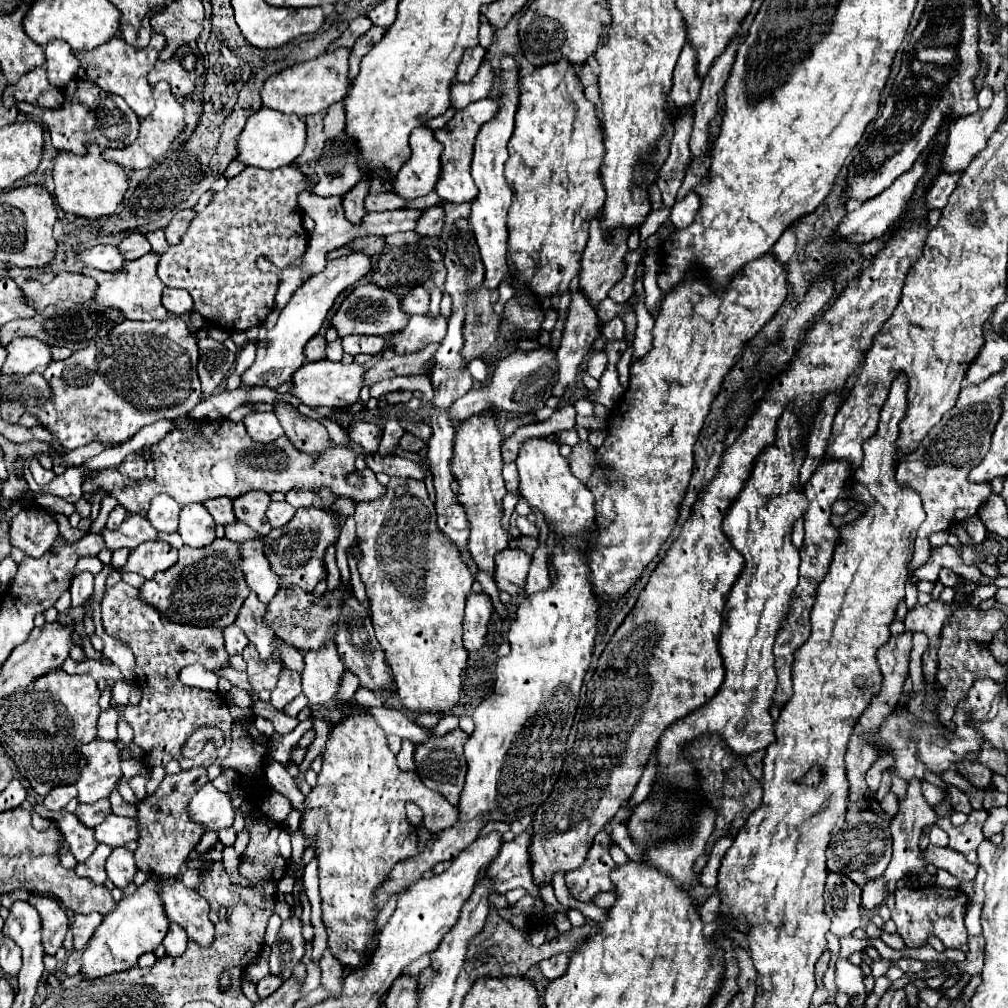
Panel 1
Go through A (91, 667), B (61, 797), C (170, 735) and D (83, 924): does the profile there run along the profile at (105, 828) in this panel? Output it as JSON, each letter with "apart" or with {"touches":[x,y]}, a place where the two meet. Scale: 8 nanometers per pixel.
{"A":"apart","B":"apart","C":"apart","D":"apart"}

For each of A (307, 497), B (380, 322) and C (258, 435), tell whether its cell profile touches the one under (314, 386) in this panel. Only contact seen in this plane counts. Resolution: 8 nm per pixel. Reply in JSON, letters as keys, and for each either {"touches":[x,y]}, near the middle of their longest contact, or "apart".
{"A":"apart","B":"apart","C":"apart"}

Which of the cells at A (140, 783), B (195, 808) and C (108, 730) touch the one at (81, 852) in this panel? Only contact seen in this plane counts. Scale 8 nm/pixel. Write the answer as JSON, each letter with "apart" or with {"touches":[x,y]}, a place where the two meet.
{"A":"apart","B":"apart","C":"apart"}

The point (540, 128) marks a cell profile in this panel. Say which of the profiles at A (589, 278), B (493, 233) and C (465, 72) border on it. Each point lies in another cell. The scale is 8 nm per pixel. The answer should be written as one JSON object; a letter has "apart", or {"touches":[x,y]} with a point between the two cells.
{"A":{"touches":[585,246]},"B":{"touches":[504,165]},"C":"apart"}

